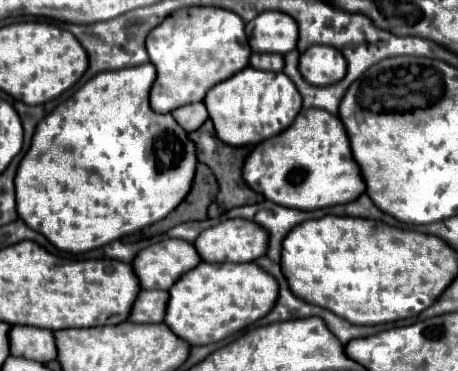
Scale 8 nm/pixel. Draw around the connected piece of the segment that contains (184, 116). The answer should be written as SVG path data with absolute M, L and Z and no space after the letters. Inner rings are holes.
M195 102L195 104L187 104L187 106L173 110L171 116L175 118L175 122L183 130L187 130L187 134L191 134L207 120L207 108L205 108L203 102Z

